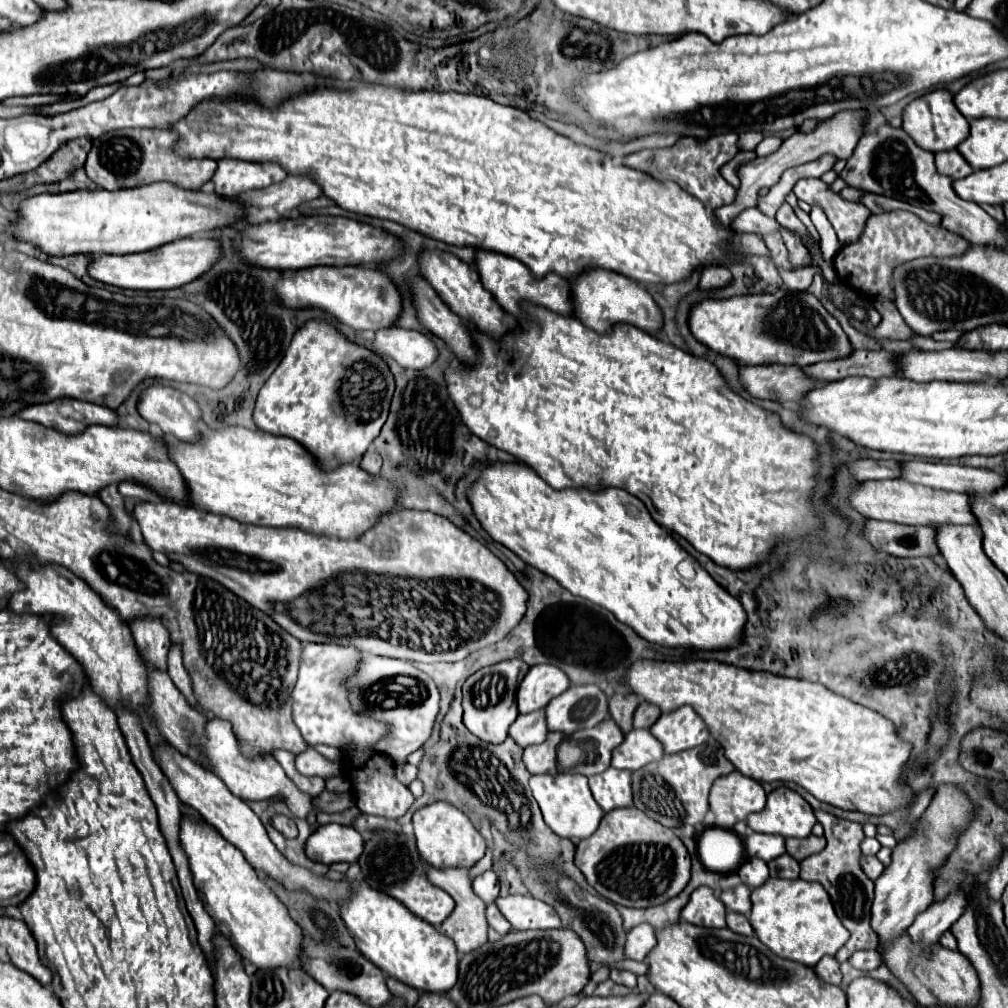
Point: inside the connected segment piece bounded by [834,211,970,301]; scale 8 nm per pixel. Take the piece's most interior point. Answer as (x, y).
(866, 266)

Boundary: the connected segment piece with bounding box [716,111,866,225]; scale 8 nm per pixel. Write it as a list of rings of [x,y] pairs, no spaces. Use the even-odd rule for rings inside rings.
[[[840,111],[838,115],[834,115],[832,119],[828,119],[826,123],[820,123],[820,125],[818,125],[814,131],[810,131],[810,133],[800,133],[800,131],[796,131],[790,139],[786,139],[786,141],[782,143],[782,147],[780,147],[776,153],[772,153],[772,155],[768,155],[768,157],[756,157],[756,159],[752,159],[752,161],[748,161],[748,163],[744,163],[744,165],[738,165],[736,173],[738,173],[742,185],[740,185],[738,195],[736,195],[736,205],[728,205],[728,207],[718,209],[718,211],[716,211],[716,219],[726,225],[726,223],[732,223],[734,217],[736,217],[740,211],[744,211],[744,209],[748,209],[748,207],[756,207],[756,201],[758,201],[756,195],[758,195],[758,191],[760,191],[762,187],[772,187],[772,185],[776,185],[776,183],[780,181],[780,175],[782,175],[786,169],[790,169],[790,167],[796,167],[796,165],[814,161],[814,159],[818,159],[820,155],[826,155],[826,153],[836,155],[838,159],[848,159],[848,157],[852,155],[852,151],[854,151],[856,139],[860,139],[860,127],[862,127],[862,123],[864,123],[864,117],[866,117],[866,111]]]

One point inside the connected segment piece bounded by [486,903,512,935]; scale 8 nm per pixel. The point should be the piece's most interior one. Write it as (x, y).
(495, 920)

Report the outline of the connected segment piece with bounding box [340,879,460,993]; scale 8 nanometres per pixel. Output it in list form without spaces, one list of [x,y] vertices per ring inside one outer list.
[[[350,881],[354,885],[348,903],[340,905],[340,915],[354,937],[358,949],[380,967],[386,975],[400,983],[418,989],[420,993],[446,993],[458,979],[458,951],[452,939],[438,933],[432,925],[408,913],[396,899],[374,891],[368,885]]]

